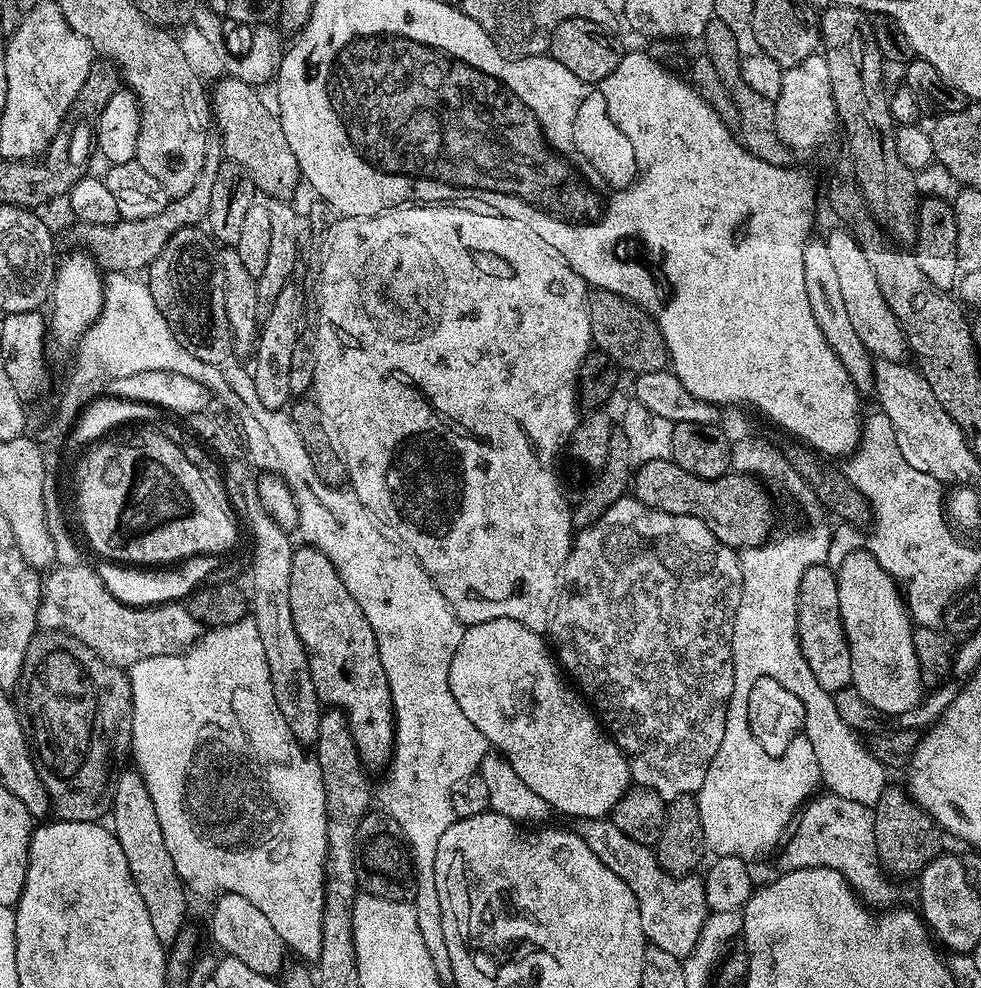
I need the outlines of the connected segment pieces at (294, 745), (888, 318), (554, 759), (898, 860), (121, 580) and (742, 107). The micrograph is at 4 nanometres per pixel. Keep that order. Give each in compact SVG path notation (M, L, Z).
M251 614L238 622L227 624L225 628L214 628L205 631L202 643L178 656L159 656L158 658L142 658L142 662L132 665L128 672L128 681L132 684L132 747L134 767L146 782L146 790L150 790L150 802L154 802L154 810L158 816L158 826L162 828L162 838L166 842L166 850L170 850L170 858L174 861L174 870L182 878L184 887L189 893L215 898L225 892L242 894L242 898L250 898L266 919L272 923L274 930L283 938L285 945L297 952L304 962L319 961L322 946L322 918L324 917L324 894L326 891L326 865L328 862L328 839L326 838L326 790L324 778L315 759L306 753L305 745L294 738L290 726L286 726L286 718L282 718L282 710L278 710L278 702L274 702L274 690L270 686L270 666L266 666L266 653L262 650L262 634L258 634L258 626Z
M836 226L836 229L826 236L824 245L833 262L846 314L854 326L854 334L858 334L858 338L867 346L873 357L903 361L909 355L904 331L900 328L898 318L894 318L890 306L886 306L882 290L878 290L878 278L874 278L874 270L866 254L862 254L862 246L852 237L851 232L840 226Z
M498 618L490 622L465 627L462 642L458 642L458 650L454 650L454 658L450 662L450 694L454 694L454 702L458 702L462 714L466 714L466 718L470 718L470 722L474 722L474 726L478 726L478 730L482 730L489 745L508 760L518 777L522 778L522 782L537 795L538 799L546 802L553 813L561 812L564 816L576 816L577 821L598 820L607 817L613 806L622 798L622 794L626 794L626 790L633 783L632 771L628 768L628 760L624 753L608 735L596 713L574 691L573 685L566 679L565 673L562 671L553 649L546 643L545 637L541 633L522 626L522 622L514 622L510 618Z
M889 786L884 788L882 796L878 798L878 802L874 806L872 817L874 818L874 838L878 846L880 862L893 877L915 877L927 864L934 862L936 856L941 855L940 836L942 837L942 829L940 825L926 810L922 810L922 806L916 804L916 801L908 795L903 787Z
M202 555L192 556L177 565L159 568L139 568L133 565L117 564L116 561L101 561L97 565L97 572L102 578L103 585L110 590L110 594L132 607L156 607L183 601L192 595L197 588L207 583L222 566L220 556Z
M713 18L706 26L702 43L704 43L703 51L714 62L714 67L718 70L723 85L726 86L730 98L734 100L734 105L737 107L738 139L744 145L744 149L750 154L754 154L754 158L758 158L762 162L770 162L770 166L791 165L793 163L792 156L794 157L793 149L787 148L778 138L778 130L774 126L776 105L773 101L762 98L762 94L750 90L750 86L746 86L746 82L742 82L738 42L734 38L734 34L730 34L726 22Z

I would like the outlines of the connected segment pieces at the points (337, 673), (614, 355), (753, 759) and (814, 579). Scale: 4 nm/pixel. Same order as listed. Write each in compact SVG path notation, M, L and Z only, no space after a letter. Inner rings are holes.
M300 546L292 554L292 573L290 574L290 614L294 614L294 630L306 646L310 662L310 674L314 678L314 690L321 705L335 706L348 713L350 734L358 746L358 754L369 769L383 769L391 761L392 747L396 745L396 716L392 712L390 682L386 682L386 670L382 670L382 658L378 654L378 642L362 606L354 602L354 594L346 590L342 578L334 568L334 562L318 548Z
M593 291L587 297L592 343L617 366L631 374L662 371L669 367L668 351L655 320L626 298L613 292Z
M737 686L726 706L722 746L706 770L706 782L695 793L707 851L716 856L737 856L745 862L766 855L785 839L794 817L821 784L814 746L807 736L796 736L781 756L766 754L758 746L748 721L748 689Z
M824 564L802 574L798 594L798 642L810 670L814 670L814 678L818 678L818 683L827 692L834 694L851 685L850 646L838 610L838 582L835 571Z

